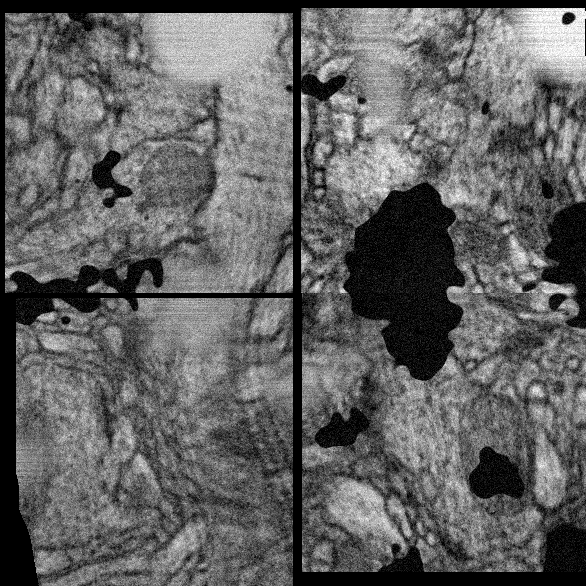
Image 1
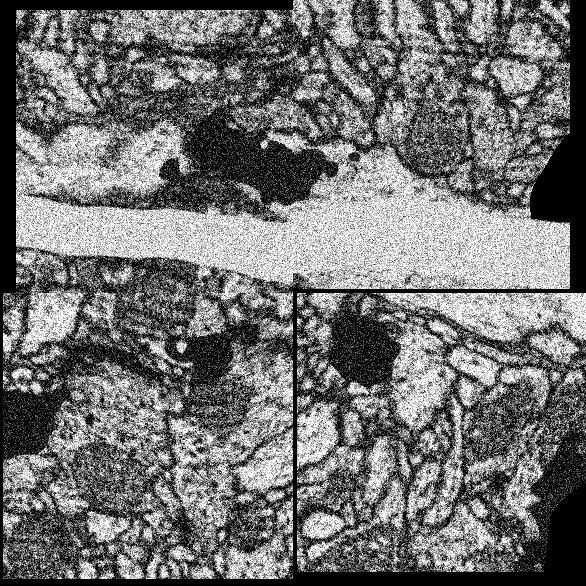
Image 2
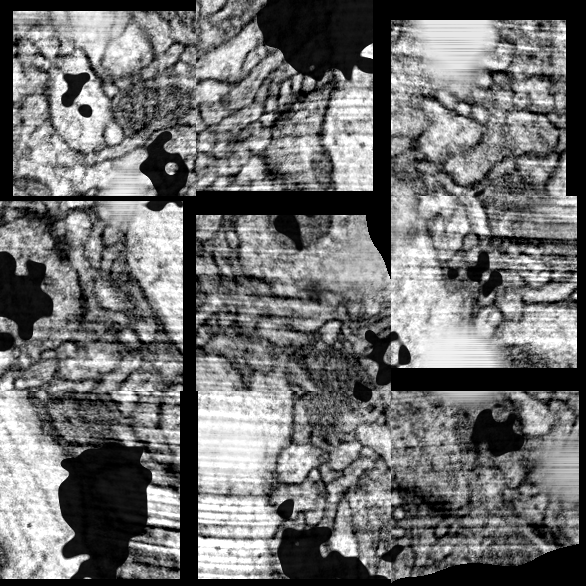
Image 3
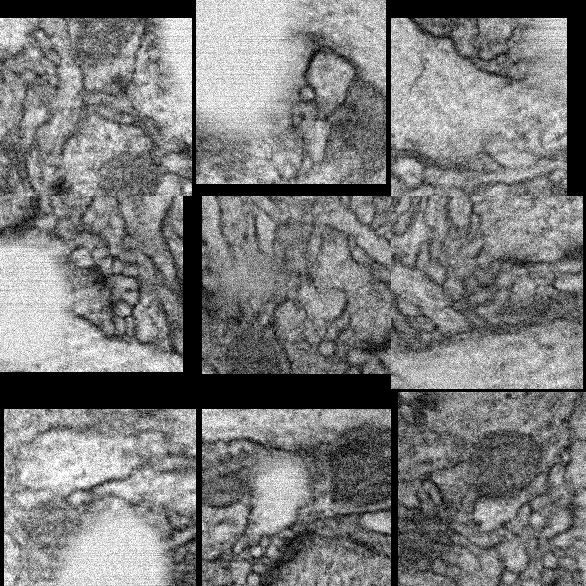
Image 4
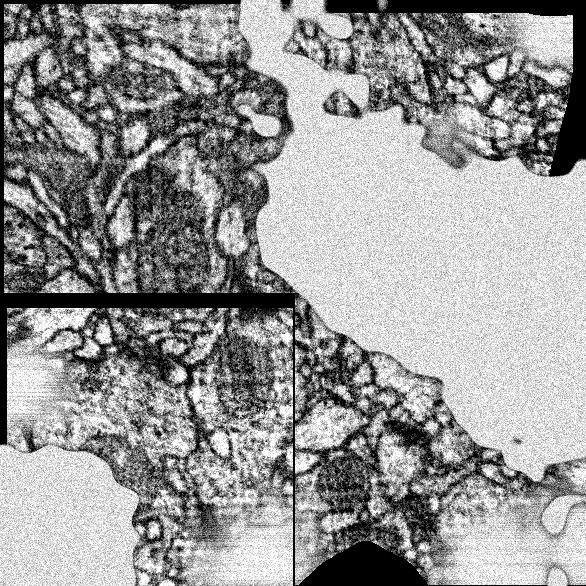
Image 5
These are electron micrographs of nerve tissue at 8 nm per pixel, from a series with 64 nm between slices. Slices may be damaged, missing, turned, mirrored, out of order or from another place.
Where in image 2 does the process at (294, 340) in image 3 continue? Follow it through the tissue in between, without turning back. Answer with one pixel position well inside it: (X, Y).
(423, 490)

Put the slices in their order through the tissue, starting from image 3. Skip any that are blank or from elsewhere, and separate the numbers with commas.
3, 4, 2, 1, 5

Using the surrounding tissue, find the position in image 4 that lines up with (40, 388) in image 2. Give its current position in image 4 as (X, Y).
(257, 581)

